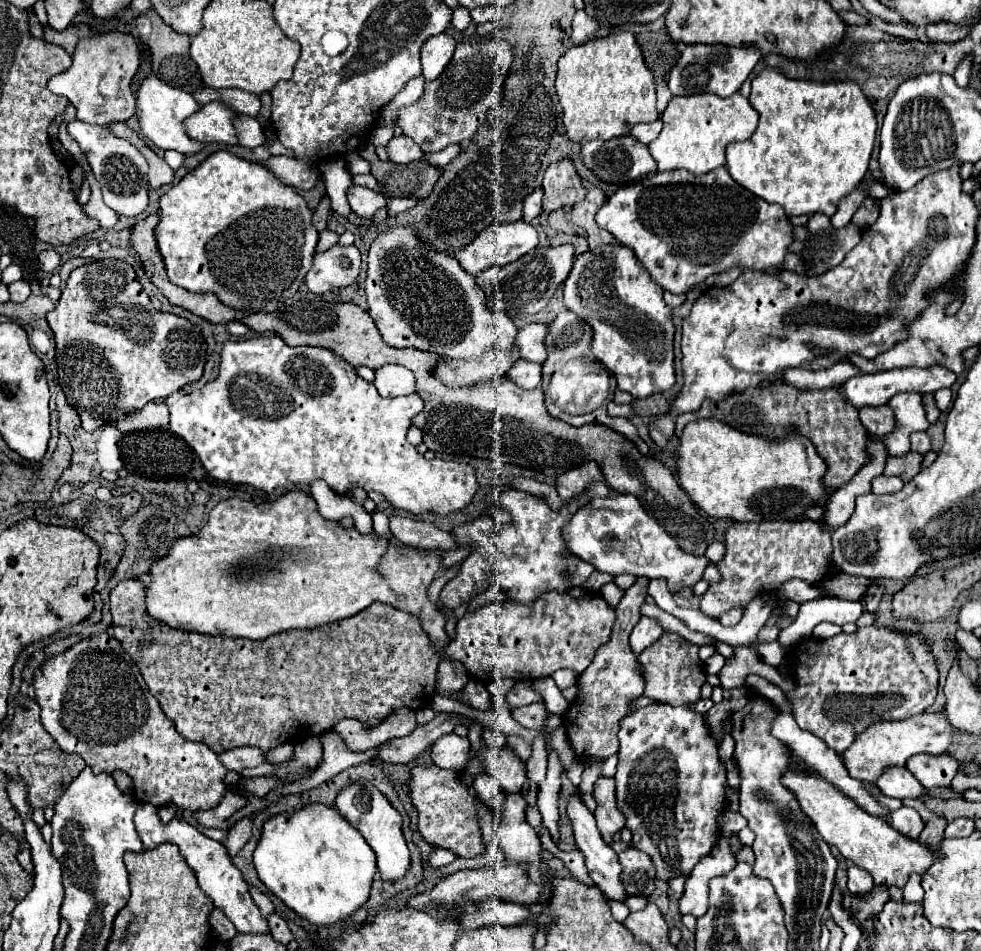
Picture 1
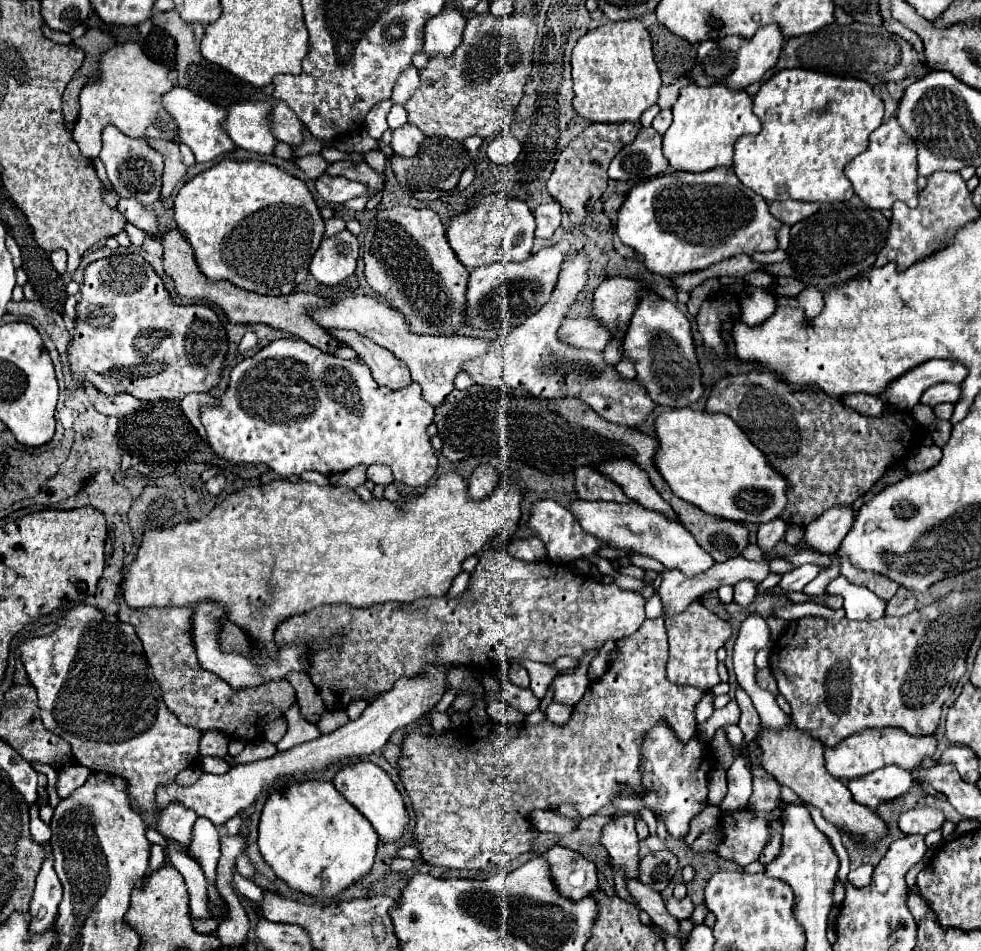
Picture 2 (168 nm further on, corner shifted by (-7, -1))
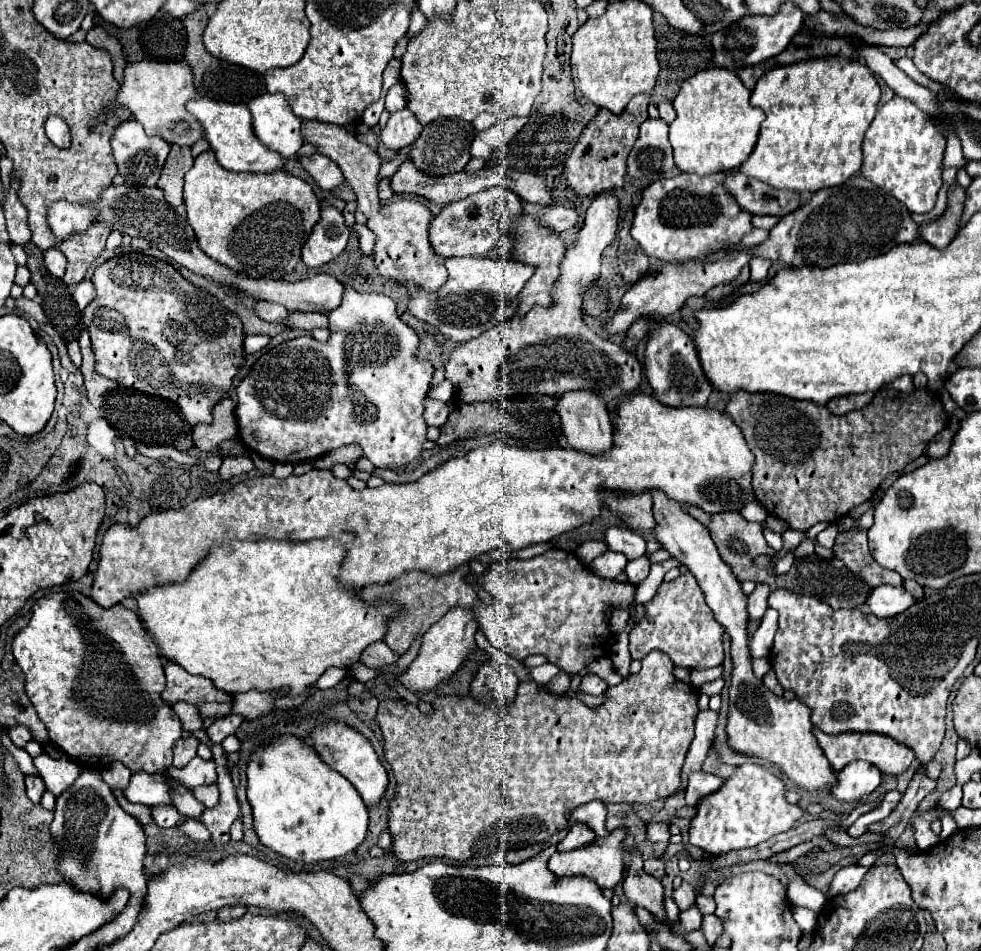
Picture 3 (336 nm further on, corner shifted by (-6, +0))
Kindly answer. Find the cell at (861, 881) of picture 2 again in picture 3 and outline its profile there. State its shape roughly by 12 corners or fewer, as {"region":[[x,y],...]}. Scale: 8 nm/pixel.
{"region":[[842,867],[828,893],[850,893],[860,885],[866,867]]}

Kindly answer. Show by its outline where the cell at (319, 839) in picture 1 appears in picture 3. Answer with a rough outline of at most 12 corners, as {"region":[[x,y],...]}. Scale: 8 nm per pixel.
{"region":[[278,735],[246,765],[254,831],[316,863],[366,837],[356,787]]}

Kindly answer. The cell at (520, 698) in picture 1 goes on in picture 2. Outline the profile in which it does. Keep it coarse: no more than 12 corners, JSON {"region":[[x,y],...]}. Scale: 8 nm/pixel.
{"region":[[595,652],[573,674],[551,682],[553,702],[573,706],[583,698],[589,682],[587,666]]}

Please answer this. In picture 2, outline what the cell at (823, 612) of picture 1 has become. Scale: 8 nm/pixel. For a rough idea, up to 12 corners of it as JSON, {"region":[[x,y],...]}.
{"region":[[843,576],[827,592],[843,596],[849,620],[883,616],[885,602]]}

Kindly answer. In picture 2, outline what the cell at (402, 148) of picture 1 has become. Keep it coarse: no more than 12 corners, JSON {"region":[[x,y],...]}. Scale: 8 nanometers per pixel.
{"region":[[405,124],[393,132],[395,156],[411,158],[425,136],[417,126]]}

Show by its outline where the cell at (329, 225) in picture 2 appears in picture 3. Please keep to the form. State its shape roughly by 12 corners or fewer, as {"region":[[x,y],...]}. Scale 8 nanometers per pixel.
{"region":[[354,225],[360,231],[362,249],[372,257],[372,245],[376,243],[374,231],[366,225]]}

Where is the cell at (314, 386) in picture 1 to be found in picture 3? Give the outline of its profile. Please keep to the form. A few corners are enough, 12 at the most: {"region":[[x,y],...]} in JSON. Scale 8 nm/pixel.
{"region":[[356,201],[326,343],[264,353],[242,441],[280,463],[356,443],[408,467],[434,367],[382,293],[358,293]]}

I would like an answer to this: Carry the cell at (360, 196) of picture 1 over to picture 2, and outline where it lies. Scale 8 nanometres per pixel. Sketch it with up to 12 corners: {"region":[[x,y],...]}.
{"region":[[321,174],[315,182],[323,200],[343,204],[369,196],[369,188],[343,176]]}

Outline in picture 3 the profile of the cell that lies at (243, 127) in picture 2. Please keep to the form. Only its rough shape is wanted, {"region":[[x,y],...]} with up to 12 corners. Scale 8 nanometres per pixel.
{"region":[[282,93],[248,105],[254,133],[286,159],[304,143],[298,119]]}

